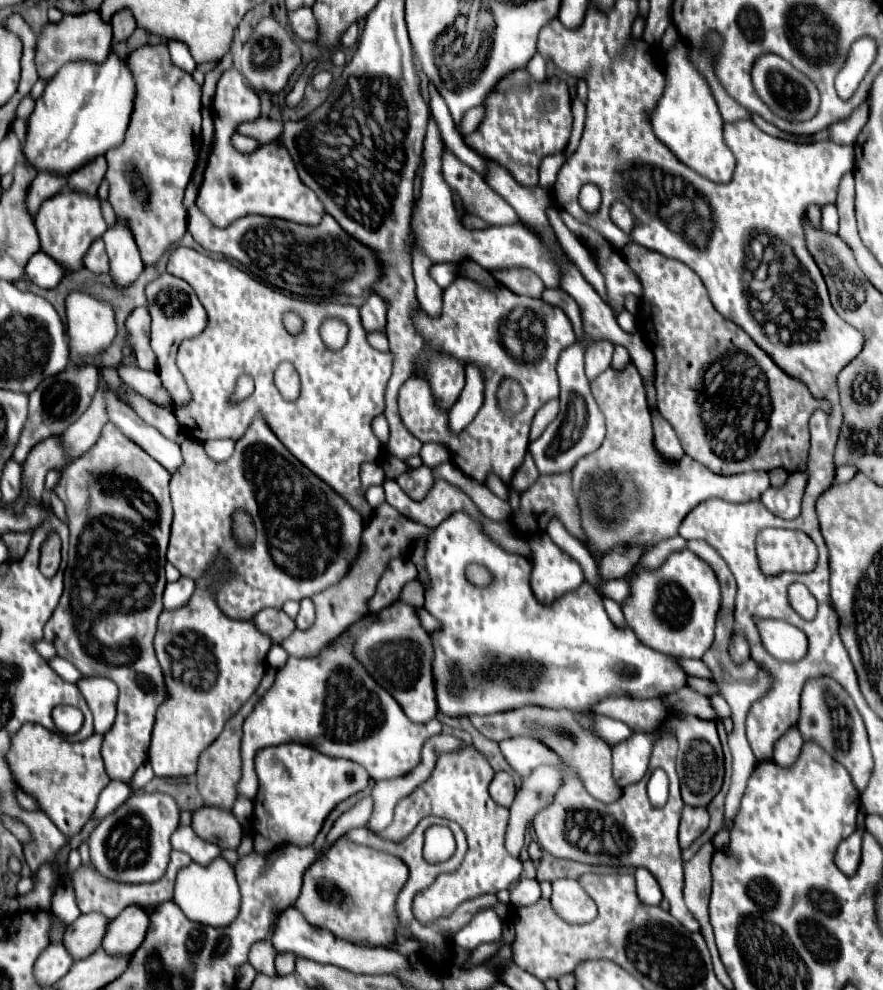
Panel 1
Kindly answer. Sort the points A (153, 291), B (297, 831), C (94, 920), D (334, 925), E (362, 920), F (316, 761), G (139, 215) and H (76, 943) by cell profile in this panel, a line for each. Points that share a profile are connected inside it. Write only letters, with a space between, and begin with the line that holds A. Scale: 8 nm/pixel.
A
B F
C H
D E
G

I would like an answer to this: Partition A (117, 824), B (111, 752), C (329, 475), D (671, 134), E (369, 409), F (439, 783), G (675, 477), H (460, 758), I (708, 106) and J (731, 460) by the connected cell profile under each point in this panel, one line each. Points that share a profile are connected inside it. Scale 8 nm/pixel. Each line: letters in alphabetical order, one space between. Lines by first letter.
A
B
C E
D I
F H
G
J

